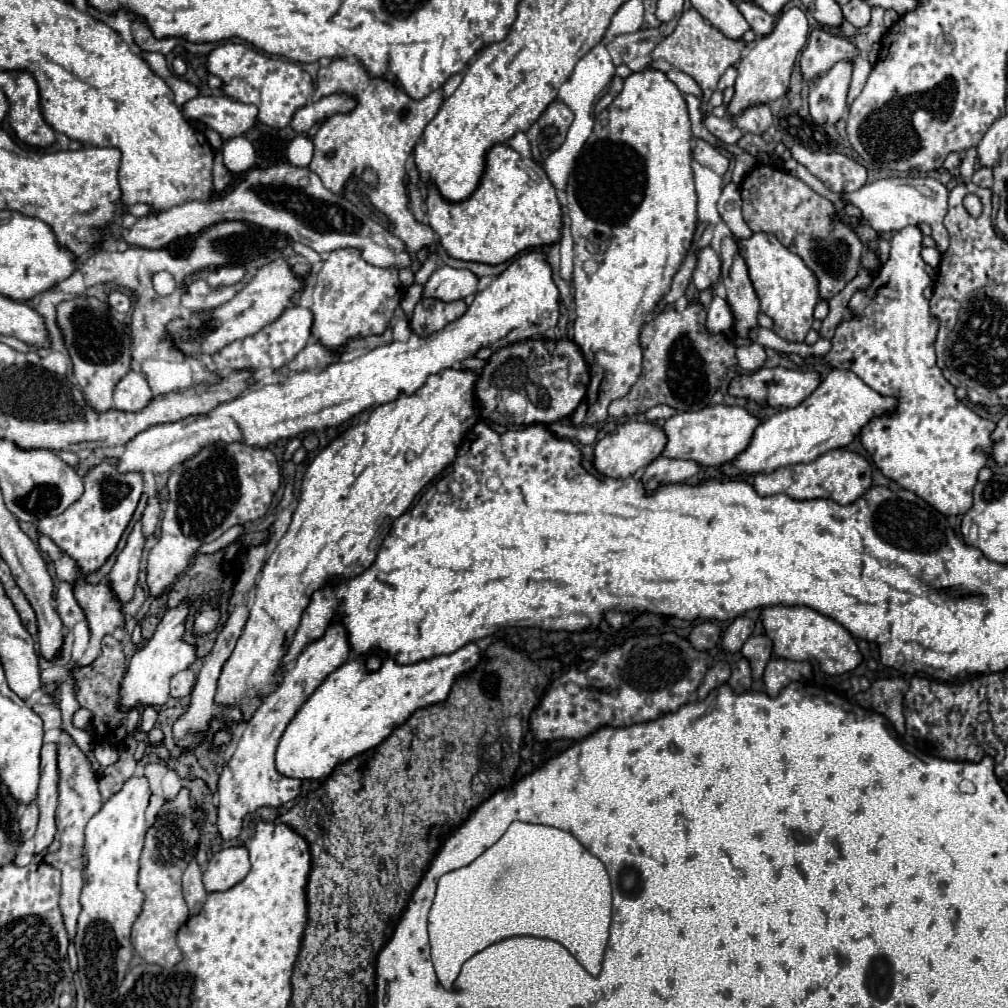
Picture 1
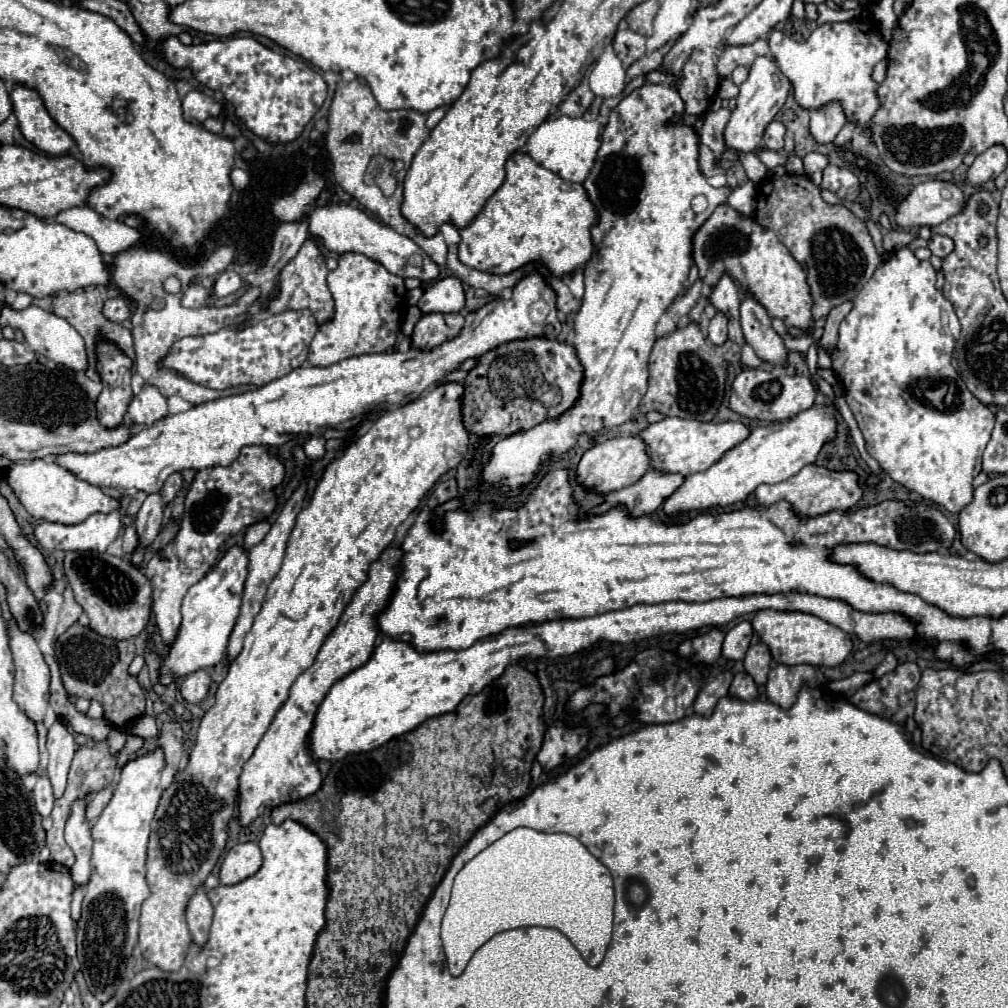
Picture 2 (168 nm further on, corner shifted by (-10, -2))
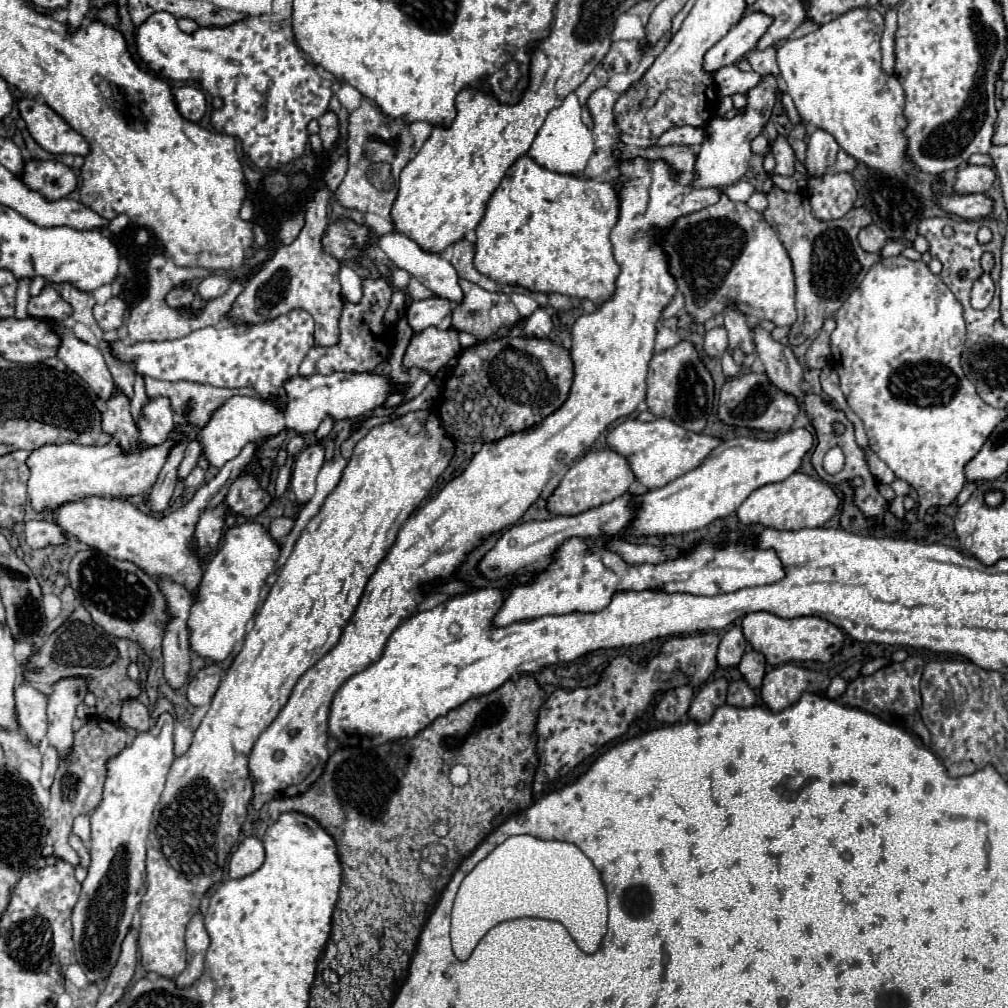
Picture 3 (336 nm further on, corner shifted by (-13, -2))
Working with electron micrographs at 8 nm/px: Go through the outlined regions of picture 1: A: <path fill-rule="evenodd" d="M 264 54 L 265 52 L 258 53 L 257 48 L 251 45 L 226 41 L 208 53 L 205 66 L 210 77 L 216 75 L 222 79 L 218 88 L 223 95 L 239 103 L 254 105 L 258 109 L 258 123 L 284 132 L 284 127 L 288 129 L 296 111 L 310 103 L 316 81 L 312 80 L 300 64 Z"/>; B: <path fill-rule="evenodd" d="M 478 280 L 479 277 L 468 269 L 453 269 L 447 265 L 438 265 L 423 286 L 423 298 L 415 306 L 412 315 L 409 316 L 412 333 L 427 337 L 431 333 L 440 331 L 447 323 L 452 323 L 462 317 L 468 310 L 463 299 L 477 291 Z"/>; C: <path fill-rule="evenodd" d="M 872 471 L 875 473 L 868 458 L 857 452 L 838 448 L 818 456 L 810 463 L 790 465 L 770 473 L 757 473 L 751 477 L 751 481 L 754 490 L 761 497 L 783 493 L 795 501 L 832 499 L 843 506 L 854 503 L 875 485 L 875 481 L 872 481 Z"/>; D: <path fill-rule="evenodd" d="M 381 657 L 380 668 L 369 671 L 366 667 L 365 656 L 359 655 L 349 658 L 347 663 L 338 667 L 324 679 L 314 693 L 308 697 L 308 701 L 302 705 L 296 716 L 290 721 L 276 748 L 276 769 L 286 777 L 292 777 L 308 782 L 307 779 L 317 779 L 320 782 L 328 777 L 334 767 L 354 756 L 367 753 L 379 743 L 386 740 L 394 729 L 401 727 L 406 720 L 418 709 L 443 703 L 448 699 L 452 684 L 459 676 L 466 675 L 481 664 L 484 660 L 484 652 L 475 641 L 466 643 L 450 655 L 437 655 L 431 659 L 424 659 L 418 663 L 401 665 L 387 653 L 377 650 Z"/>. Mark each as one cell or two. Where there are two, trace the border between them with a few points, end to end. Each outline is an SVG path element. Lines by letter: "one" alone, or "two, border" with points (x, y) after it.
A: one
B: two, border (423, 298), (431, 297), (444, 302), (462, 300)
C: one
D: one

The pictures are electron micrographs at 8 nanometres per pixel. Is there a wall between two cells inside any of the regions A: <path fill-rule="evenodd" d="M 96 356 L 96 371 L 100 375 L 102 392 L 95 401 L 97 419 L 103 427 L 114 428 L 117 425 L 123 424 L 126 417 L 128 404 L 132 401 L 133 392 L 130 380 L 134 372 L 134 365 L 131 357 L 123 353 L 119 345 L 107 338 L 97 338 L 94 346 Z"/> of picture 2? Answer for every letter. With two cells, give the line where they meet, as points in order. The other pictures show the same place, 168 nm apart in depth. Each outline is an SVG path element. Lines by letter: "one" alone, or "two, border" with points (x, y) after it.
A: one

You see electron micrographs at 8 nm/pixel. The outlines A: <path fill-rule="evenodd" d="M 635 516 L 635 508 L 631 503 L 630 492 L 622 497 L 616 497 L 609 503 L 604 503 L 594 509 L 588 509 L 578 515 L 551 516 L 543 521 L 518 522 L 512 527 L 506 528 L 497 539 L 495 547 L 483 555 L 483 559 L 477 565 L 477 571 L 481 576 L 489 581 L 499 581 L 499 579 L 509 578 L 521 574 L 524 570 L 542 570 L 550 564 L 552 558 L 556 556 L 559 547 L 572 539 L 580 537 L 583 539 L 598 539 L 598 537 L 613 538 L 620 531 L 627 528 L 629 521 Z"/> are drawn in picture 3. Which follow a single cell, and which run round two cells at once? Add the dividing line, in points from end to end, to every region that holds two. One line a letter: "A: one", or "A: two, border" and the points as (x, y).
A: one

